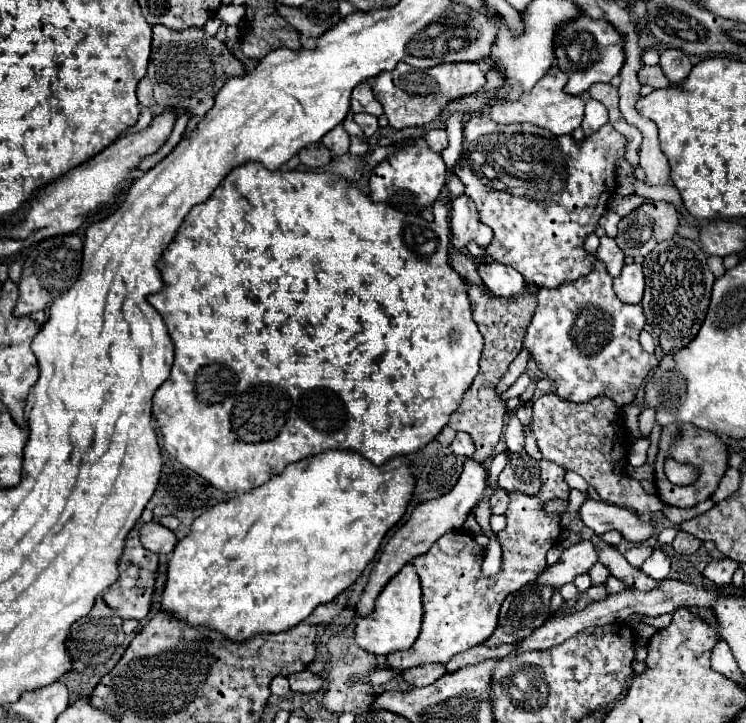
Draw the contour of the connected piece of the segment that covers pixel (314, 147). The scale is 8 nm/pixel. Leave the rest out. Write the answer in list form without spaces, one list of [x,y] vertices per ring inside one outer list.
[[[312,143],[312,145],[304,147],[304,149],[300,149],[298,159],[300,159],[302,165],[306,165],[310,169],[320,169],[332,159],[332,153],[322,143]]]

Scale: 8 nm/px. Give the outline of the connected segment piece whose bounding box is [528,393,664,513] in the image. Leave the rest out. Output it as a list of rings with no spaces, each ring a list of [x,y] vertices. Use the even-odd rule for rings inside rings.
[[[556,393],[538,397],[534,403],[534,415],[530,431],[536,437],[536,443],[542,458],[562,465],[568,471],[576,471],[592,486],[604,502],[611,502],[620,507],[630,507],[636,513],[658,513],[664,503],[654,493],[646,493],[640,481],[632,479],[626,473],[626,455],[630,447],[628,429],[624,421],[614,413],[618,405],[608,397],[598,397],[586,403],[570,403]]]

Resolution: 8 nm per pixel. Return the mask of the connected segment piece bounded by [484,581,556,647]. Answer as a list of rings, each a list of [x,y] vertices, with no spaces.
[[[528,583],[524,585],[524,589],[518,589],[516,593],[510,593],[500,609],[500,623],[496,627],[496,631],[492,633],[490,639],[484,641],[486,647],[498,647],[502,643],[514,643],[514,641],[522,641],[524,637],[528,637],[534,629],[538,629],[540,625],[544,625],[548,613],[550,613],[550,599],[554,595],[556,589],[548,589],[548,585],[536,585]]]

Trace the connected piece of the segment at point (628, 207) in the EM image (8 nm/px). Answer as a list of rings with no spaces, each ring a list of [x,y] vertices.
[[[614,195],[614,201],[610,203],[610,209],[624,217],[624,215],[628,215],[630,211],[634,211],[636,207],[640,207],[644,201],[646,201],[646,199],[644,199],[644,197],[638,197],[638,195],[628,195],[628,197]]]

